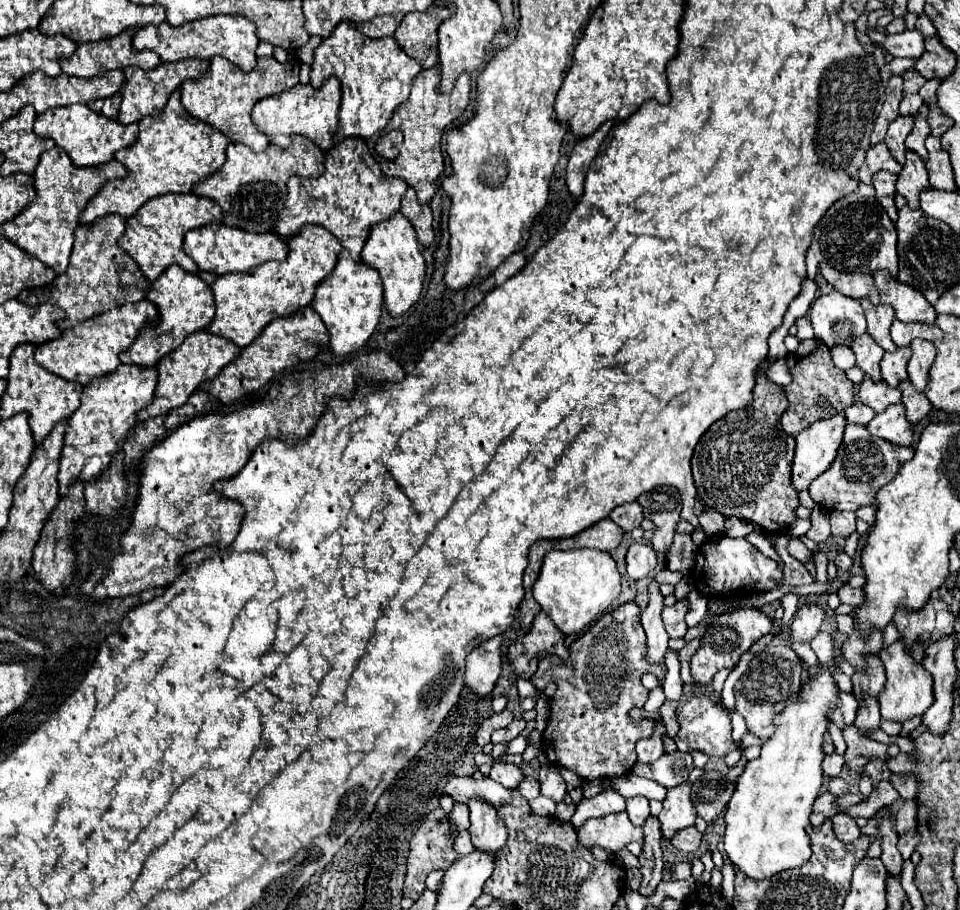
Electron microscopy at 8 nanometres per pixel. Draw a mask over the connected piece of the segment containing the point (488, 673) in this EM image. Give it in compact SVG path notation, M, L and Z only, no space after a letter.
M494 636L480 642L466 658L466 684L482 696L490 696L502 672L502 642L504 636Z

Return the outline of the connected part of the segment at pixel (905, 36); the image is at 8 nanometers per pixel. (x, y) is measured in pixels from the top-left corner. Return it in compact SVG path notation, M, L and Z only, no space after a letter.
M868 29L866 34L894 58L920 58L924 54L924 36L918 30L885 35L883 32Z

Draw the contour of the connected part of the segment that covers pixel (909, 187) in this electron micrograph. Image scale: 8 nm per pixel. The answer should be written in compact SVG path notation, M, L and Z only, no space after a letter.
M908 150L906 152L906 164L902 168L902 172L898 174L898 182L896 182L896 190L898 194L902 194L908 202L910 208L918 208L918 194L920 190L928 188L928 172L924 170L924 160Z

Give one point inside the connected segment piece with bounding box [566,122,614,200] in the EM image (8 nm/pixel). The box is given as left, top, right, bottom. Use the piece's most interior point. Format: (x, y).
(585, 151)

